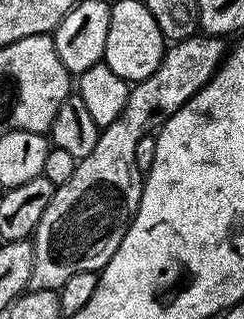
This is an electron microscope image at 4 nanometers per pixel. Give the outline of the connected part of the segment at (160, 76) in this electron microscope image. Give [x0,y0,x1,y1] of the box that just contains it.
[30,33,225,291]

